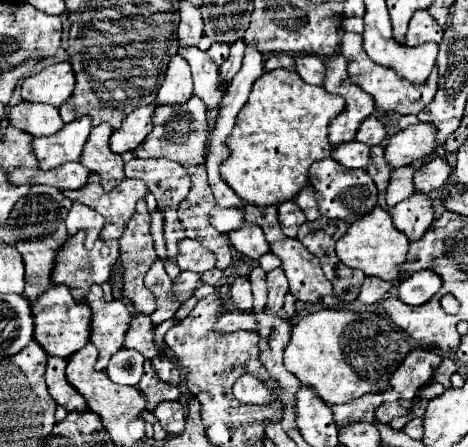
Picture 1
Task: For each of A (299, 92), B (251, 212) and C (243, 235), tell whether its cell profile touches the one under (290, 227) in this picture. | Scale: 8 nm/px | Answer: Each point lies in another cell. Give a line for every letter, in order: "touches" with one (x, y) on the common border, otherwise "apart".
A: touches (284, 201)
B: touches (280, 225)
C: apart

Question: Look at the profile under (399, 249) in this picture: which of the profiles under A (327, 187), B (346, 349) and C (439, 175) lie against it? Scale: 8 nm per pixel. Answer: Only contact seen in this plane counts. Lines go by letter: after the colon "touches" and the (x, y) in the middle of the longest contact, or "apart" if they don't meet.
A: touches (364, 215)
B: apart
C: apart

